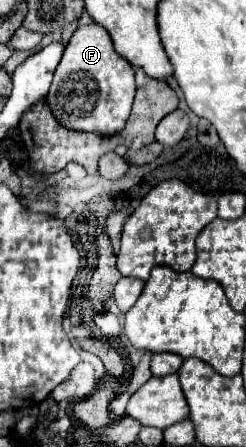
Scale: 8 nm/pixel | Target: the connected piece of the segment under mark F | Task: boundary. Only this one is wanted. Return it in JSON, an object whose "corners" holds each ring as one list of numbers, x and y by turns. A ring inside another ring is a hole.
{"corners":[[97,23,81,25,65,47,47,95,47,105,53,117,71,131,115,135,123,131,131,115,133,97,133,65,113,49,111,37,105,29,101,29]]}

